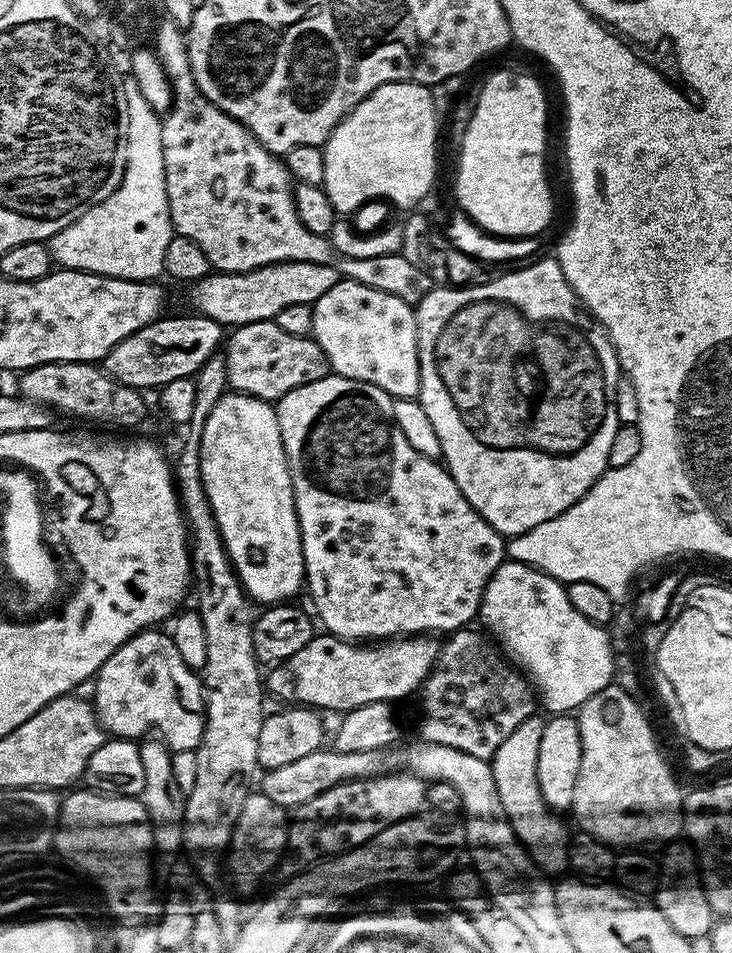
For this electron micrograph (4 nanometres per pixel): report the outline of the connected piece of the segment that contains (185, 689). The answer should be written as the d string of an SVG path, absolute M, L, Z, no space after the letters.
M145 630L130 637L122 646L118 646L118 650L114 650L114 654L110 654L110 658L106 658L106 662L100 667L96 673L97 682L96 699L94 701L94 711L97 721L105 733L111 734L116 738L126 740L136 740L149 735L151 728L157 728L159 739L168 745L172 752L190 752L200 745L200 739L204 733L204 686L201 677L198 675L197 669L186 666L186 662L182 662L182 654L178 654L178 646L174 646L171 635L160 633L160 630Z

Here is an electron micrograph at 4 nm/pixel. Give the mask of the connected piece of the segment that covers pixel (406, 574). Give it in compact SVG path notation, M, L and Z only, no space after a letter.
M329 374L318 382L310 382L306 386L298 386L290 390L274 407L278 426L282 434L282 446L288 459L288 469L292 479L292 493L296 503L296 517L300 523L300 541L304 551L304 575L306 592L312 595L312 604L316 607L315 615L325 624L327 631L333 636L353 642L379 642L401 636L419 636L421 634L451 634L457 628L471 625L480 611L480 599L490 578L506 560L506 540L495 532L477 512L470 502L458 490L454 478L447 467L437 461L426 458L406 442L402 430L394 422L392 409L393 397L383 392L378 386L358 382L354 378Z

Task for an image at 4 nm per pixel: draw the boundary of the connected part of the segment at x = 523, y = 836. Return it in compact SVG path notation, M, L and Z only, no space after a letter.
M539 715L526 718L498 746L498 750L491 758L494 786L498 786L498 798L502 802L502 810L514 830L516 839L520 841L525 852L532 857L533 864L541 873L560 872L569 867L568 842L570 832L564 829L564 824L559 820L557 813L548 807L542 798L538 786L538 746L542 743L542 730L544 720Z

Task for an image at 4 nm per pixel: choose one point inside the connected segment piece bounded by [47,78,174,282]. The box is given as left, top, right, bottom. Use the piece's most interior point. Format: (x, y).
(125, 236)

